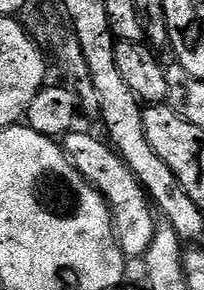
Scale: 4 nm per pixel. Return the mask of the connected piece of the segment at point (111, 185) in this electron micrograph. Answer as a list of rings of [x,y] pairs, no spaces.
[[[73,130],[63,137],[64,152],[78,170],[78,174],[82,174],[82,178],[89,180],[104,195],[104,201],[112,212],[112,229],[116,231],[116,241],[120,243],[125,257],[143,257],[144,251],[152,245],[158,227],[148,194],[115,148],[105,143],[101,137],[100,141],[98,137],[80,131]]]

